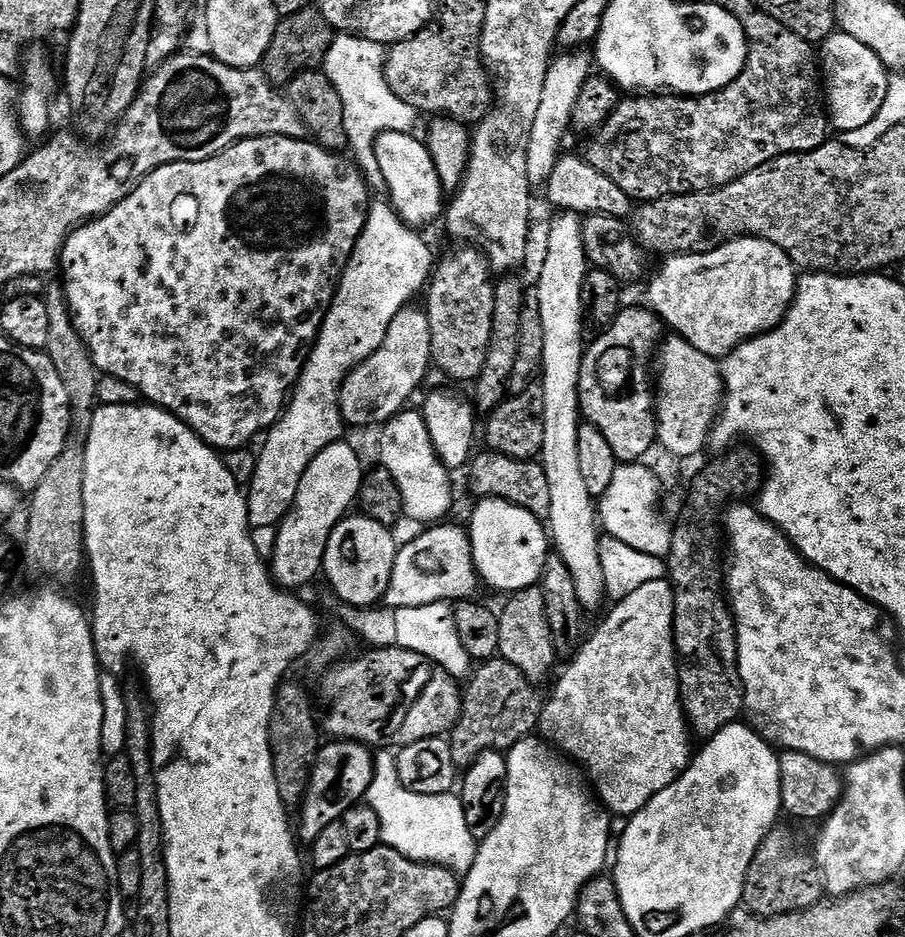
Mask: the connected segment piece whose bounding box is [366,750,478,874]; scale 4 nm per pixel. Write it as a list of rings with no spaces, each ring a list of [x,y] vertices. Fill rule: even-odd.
[[[380,750],[374,756],[374,771],[366,803],[378,814],[382,824],[381,841],[401,852],[406,858],[423,864],[441,864],[453,873],[466,874],[476,860],[478,841],[466,826],[464,804],[459,795],[414,794],[400,785],[396,757],[391,751]]]

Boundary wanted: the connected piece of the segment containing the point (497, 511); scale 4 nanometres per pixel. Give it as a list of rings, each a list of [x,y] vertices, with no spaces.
[[[477,499],[475,503],[470,527],[472,557],[483,587],[485,584],[503,594],[537,587],[550,555],[550,533],[545,521],[505,500]]]

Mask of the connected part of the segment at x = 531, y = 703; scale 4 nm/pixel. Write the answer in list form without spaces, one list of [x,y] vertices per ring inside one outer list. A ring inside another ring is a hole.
[[[499,658],[483,661],[468,682],[468,688],[466,684],[462,692],[464,705],[460,717],[450,733],[452,757],[460,770],[467,770],[487,752],[507,753],[509,748],[522,742],[522,738],[533,735],[546,703],[545,697],[540,697],[541,689],[532,684],[518,666],[510,666],[510,662]]]

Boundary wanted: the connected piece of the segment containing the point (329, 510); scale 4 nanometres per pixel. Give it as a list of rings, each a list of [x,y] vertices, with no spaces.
[[[344,443],[326,446],[306,466],[292,508],[275,529],[276,545],[272,548],[272,560],[270,556],[270,571],[272,579],[285,590],[300,590],[296,588],[306,587],[316,575],[321,575],[330,534],[349,515],[348,507],[357,503],[366,468],[360,465],[359,454]]]

